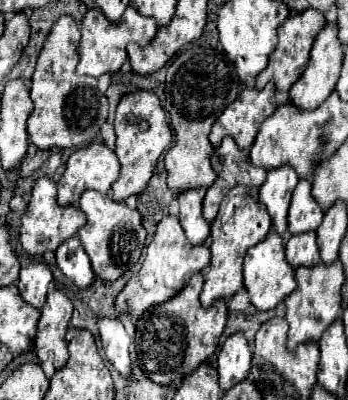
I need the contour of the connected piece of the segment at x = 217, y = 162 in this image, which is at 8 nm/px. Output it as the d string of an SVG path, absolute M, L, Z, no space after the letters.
M224 138L222 144L212 152L212 168L218 174L216 182L206 190L204 196L204 220L212 222L218 214L224 196L238 184L260 188L266 180L266 170L256 168L248 154L236 146L232 138Z

